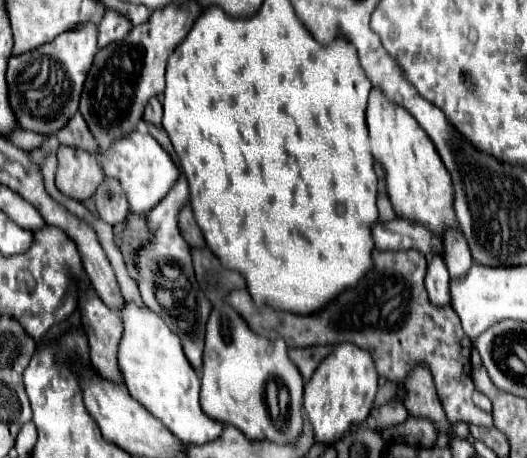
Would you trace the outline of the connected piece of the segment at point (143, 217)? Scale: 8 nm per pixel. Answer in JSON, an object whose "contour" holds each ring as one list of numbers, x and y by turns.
{"contour":[[129,213,127,215,127,227,121,233,121,255,127,267,127,273,133,281,137,281,137,263,135,263,135,251,147,243,151,237,147,227,147,213]]}

